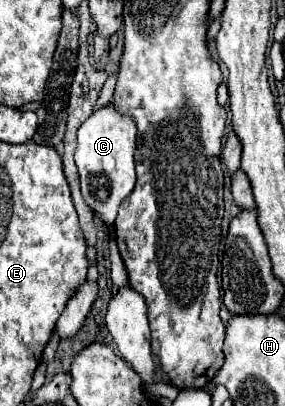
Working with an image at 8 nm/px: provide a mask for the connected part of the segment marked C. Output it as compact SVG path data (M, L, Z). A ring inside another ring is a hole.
M113 105L97 109L79 127L75 161L81 177L81 193L85 203L109 227L117 217L119 205L135 187L135 159L133 159L135 147L137 147L137 129L133 119L117 113Z

